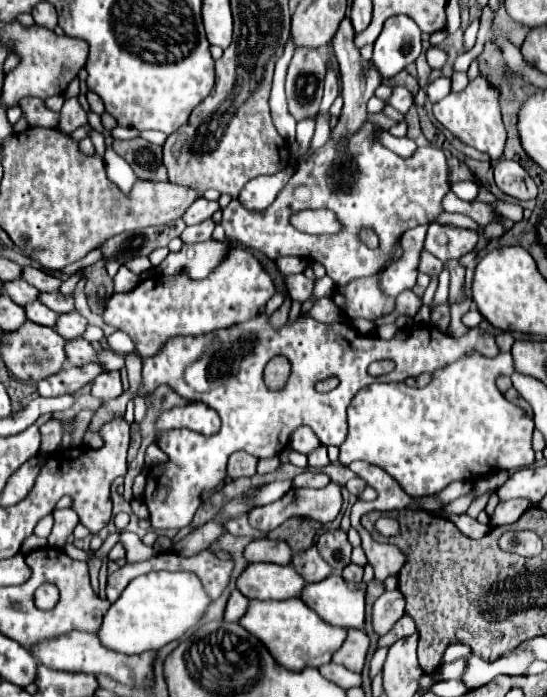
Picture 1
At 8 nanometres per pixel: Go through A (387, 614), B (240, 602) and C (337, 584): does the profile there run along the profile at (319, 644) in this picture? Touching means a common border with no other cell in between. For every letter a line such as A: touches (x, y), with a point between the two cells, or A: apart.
A: apart
B: touches (245, 611)
C: touches (319, 615)

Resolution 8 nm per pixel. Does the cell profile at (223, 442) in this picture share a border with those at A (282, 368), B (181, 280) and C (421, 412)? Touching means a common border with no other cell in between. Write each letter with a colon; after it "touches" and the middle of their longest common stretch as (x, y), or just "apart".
A: touches (288, 377)
B: touches (200, 335)
C: touches (353, 397)

